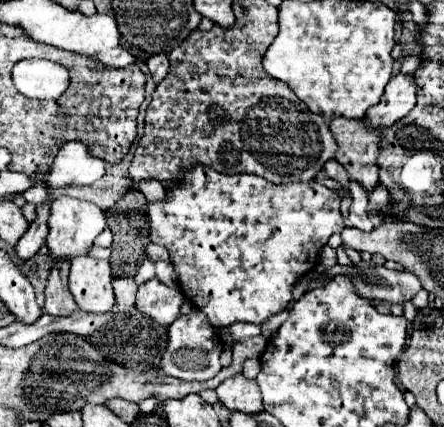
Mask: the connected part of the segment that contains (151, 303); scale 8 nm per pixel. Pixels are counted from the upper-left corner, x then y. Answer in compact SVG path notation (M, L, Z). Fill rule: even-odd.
M152 277L140 285L136 295L136 307L158 325L172 325L180 317L180 305L184 295L178 289L164 285L158 277Z

